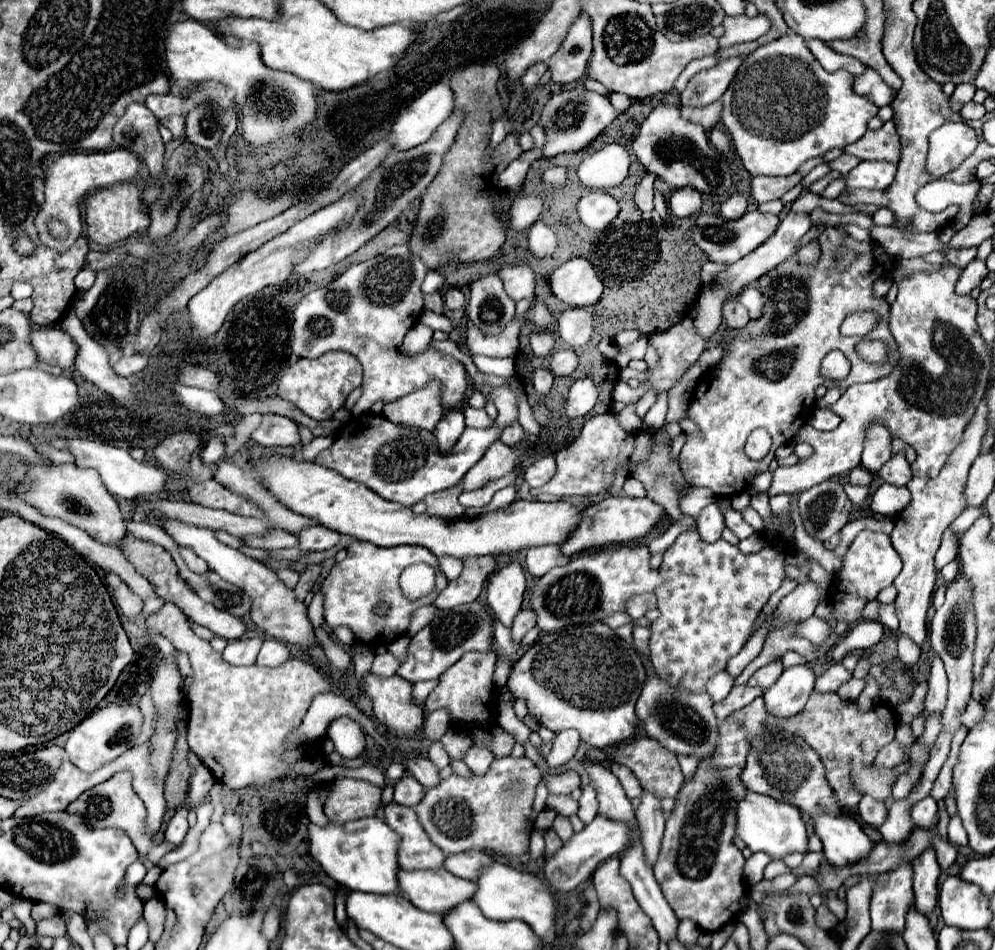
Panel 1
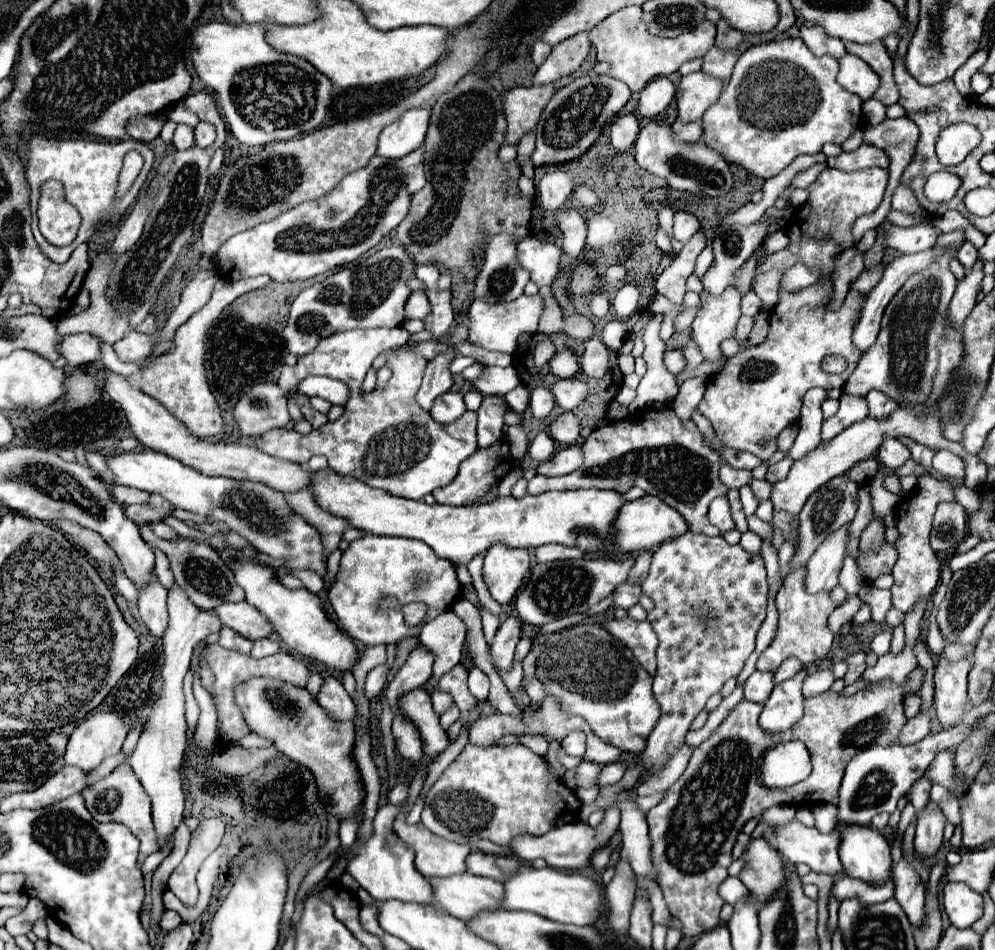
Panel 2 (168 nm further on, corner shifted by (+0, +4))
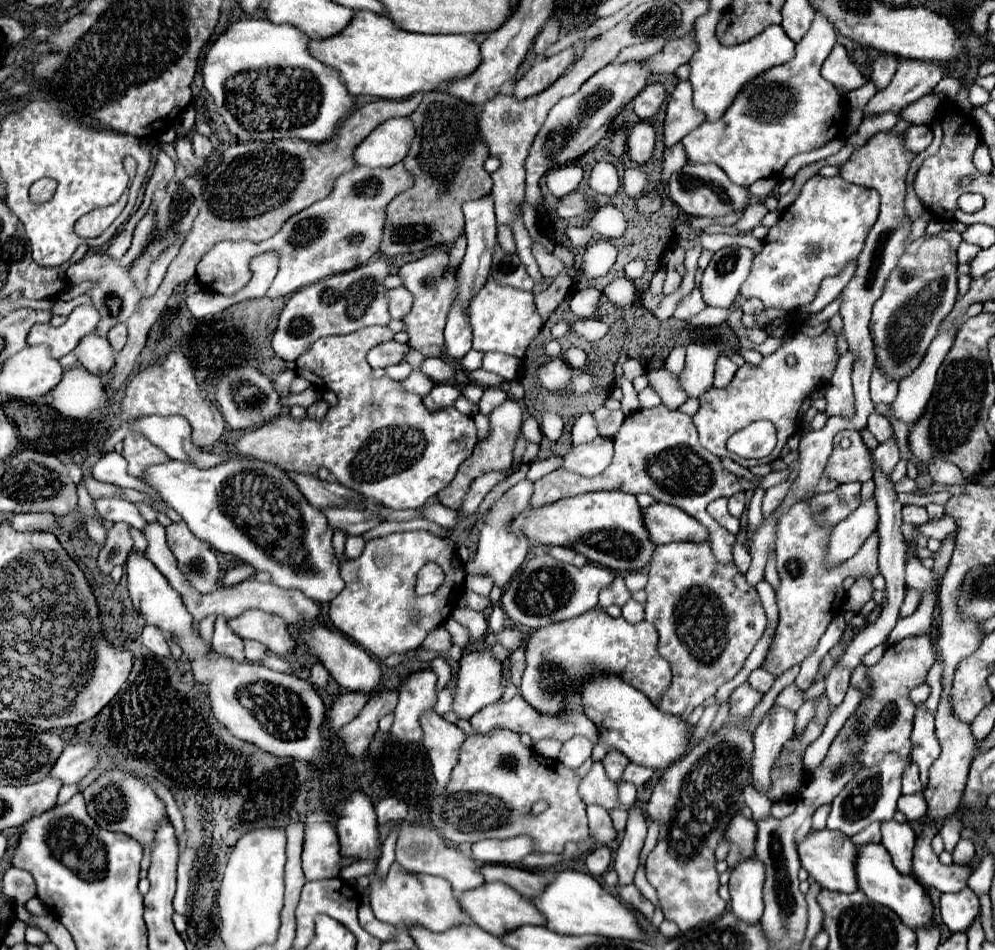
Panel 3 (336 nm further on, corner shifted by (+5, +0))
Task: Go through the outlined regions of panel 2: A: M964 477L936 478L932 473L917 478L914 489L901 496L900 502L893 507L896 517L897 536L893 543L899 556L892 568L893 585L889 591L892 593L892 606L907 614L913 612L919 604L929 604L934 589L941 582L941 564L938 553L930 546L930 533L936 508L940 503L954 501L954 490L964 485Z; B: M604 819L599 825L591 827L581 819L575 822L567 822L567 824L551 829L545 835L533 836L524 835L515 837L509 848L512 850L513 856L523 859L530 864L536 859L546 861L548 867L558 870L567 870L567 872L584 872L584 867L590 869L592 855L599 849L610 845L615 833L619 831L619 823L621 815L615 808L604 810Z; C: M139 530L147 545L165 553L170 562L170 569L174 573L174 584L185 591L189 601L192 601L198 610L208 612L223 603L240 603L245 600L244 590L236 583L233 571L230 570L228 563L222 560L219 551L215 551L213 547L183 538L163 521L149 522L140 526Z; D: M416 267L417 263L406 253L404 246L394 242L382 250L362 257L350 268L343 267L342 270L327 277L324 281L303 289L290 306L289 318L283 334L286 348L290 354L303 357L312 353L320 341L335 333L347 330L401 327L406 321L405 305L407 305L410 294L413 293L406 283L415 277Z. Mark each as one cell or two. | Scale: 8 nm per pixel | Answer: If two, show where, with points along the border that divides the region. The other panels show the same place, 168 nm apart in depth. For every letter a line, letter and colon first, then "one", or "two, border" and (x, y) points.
A: one
B: one
C: two, border (149, 524), (148, 526), (151, 530), (162, 539), (177, 540), (183, 538)
D: one

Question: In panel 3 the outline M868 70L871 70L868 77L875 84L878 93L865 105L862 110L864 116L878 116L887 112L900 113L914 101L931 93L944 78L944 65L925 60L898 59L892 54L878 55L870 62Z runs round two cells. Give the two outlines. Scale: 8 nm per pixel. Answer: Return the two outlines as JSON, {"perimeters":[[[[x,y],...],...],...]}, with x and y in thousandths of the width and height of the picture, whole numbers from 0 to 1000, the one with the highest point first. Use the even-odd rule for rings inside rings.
{"perimeters":[[[[884,57],[874,65],[872,74],[875,74],[875,78],[872,77],[872,81],[879,88],[881,96],[887,96],[893,89],[902,75],[903,63],[903,60],[896,57]]],[[[904,62],[893,89],[879,98],[869,111],[868,122],[905,119],[919,106],[932,101],[949,82],[949,68],[930,63]]]]}

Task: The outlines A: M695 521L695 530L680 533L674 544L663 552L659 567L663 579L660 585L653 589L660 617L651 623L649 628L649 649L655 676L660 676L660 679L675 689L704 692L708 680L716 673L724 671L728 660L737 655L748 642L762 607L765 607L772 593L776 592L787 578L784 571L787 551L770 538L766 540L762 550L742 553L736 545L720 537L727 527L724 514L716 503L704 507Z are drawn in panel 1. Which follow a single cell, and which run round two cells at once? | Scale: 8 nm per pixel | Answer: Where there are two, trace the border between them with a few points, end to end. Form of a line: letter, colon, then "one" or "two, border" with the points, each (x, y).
A: two, border (696, 529), (699, 535), (707, 542), (714, 542), (721, 538)

